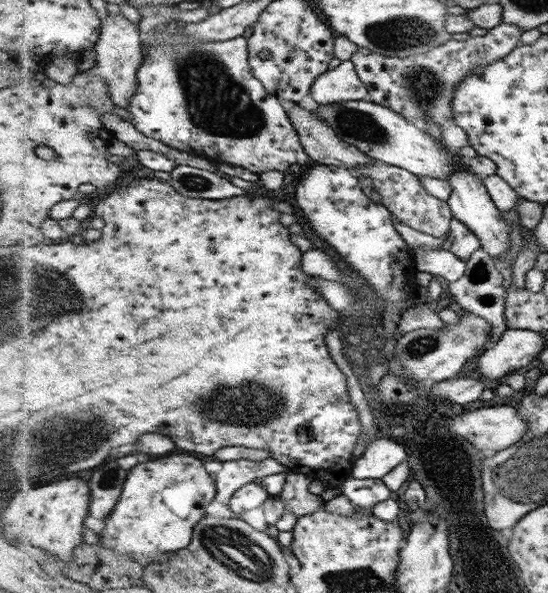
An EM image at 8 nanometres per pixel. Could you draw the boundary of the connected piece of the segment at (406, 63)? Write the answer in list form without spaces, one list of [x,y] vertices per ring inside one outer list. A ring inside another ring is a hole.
[[[500,23],[489,29],[486,35],[470,37],[464,41],[451,39],[430,52],[406,58],[386,57],[359,46],[351,61],[355,63],[359,79],[367,87],[369,102],[388,107],[417,126],[434,122],[441,129],[446,129],[456,124],[455,108],[451,104],[455,101],[455,86],[463,78],[469,77],[476,67],[483,67],[509,55],[520,44],[522,32],[518,25]]]

